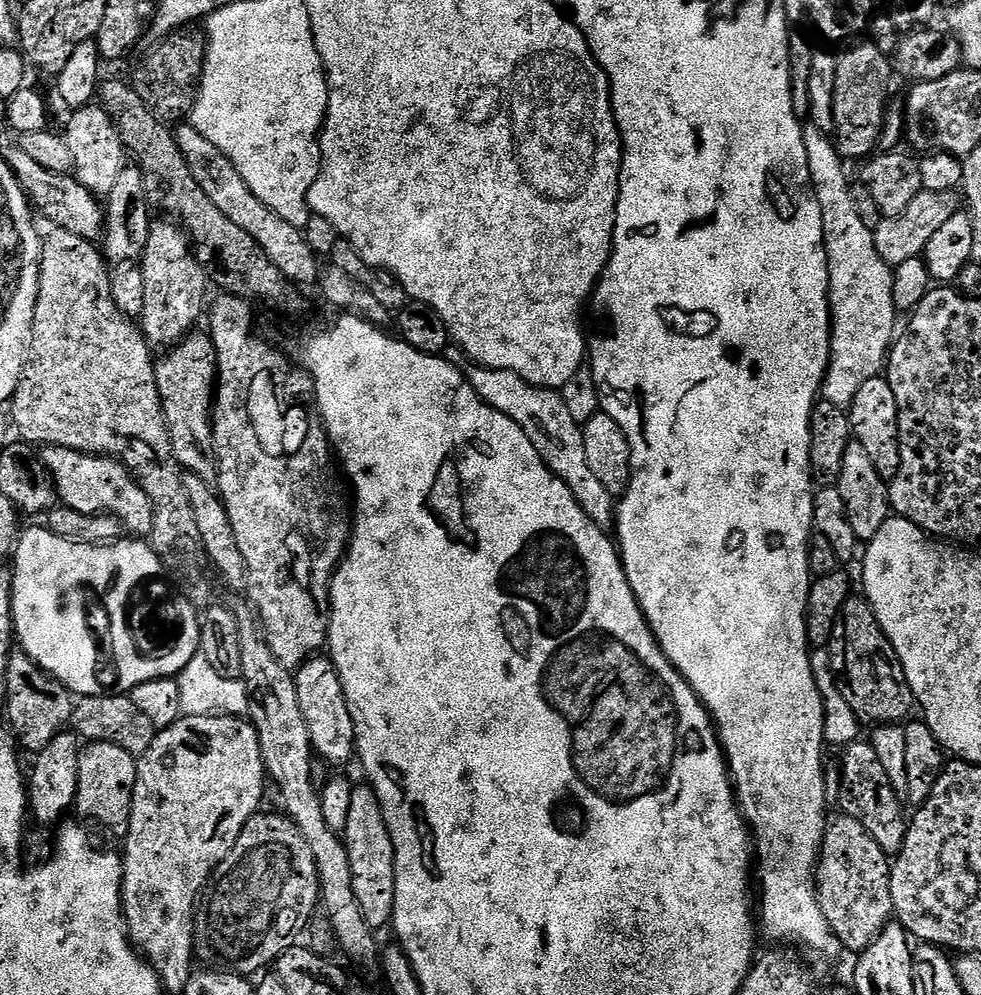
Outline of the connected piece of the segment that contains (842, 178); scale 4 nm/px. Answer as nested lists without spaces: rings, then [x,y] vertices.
[[[810,122],[803,125],[803,130],[812,188],[816,192],[818,206],[822,206],[824,249],[828,255],[831,340],[822,396],[834,406],[847,410],[854,402],[854,394],[862,390],[863,384],[870,382],[870,378],[881,375],[886,368],[888,354],[894,343],[894,333],[897,331],[896,319],[898,319],[892,290],[893,269],[886,262],[882,262],[882,256],[874,246],[874,231],[866,226],[865,217],[856,209],[856,200],[848,189],[848,176],[844,173],[846,161],[837,150],[833,137],[827,132],[818,130],[818,126]]]

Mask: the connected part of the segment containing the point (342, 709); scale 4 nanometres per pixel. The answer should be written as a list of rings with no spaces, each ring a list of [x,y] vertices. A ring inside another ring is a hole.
[[[320,654],[309,658],[305,664],[295,669],[294,679],[298,690],[298,706],[302,706],[306,730],[310,730],[313,753],[331,766],[344,764],[351,756],[353,759],[356,752],[356,731],[350,710],[346,706],[338,670],[332,665],[331,659]]]

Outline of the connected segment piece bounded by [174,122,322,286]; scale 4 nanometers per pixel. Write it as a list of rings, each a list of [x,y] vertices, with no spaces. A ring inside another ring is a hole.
[[[184,122],[180,129],[178,127],[175,129],[174,135],[176,145],[180,147],[180,152],[186,158],[186,162],[190,166],[198,186],[206,194],[206,198],[210,198],[210,202],[214,202],[214,206],[218,206],[218,210],[222,210],[222,214],[226,214],[226,218],[230,218],[230,222],[234,222],[234,226],[242,226],[242,230],[246,230],[246,234],[250,234],[250,238],[254,238],[254,242],[258,242],[258,246],[262,246],[266,258],[270,258],[270,262],[274,262],[274,266],[278,266],[278,270],[282,270],[282,274],[289,282],[296,286],[301,286],[300,284],[315,285],[320,279],[322,260],[314,250],[310,250],[303,231],[290,226],[290,222],[286,222],[286,218],[278,218],[278,214],[274,214],[274,210],[270,210],[270,206],[258,202],[258,198],[254,198],[250,186],[246,186],[246,182],[242,182],[234,162],[230,162],[230,158],[226,154],[222,154],[222,150],[218,150],[218,146],[214,146],[214,142],[210,142],[210,138],[198,134],[198,130],[192,127],[191,123]]]

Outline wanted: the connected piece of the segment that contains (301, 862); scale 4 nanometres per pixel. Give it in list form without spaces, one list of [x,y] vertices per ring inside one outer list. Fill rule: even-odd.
[[[261,810],[256,815],[251,816],[246,822],[246,826],[242,830],[242,834],[238,838],[238,842],[234,842],[234,846],[230,850],[230,854],[226,854],[226,858],[215,872],[212,873],[212,879],[208,881],[207,888],[202,893],[202,899],[198,904],[196,917],[196,935],[199,943],[209,944],[214,951],[220,952],[220,956],[225,960],[227,967],[231,971],[245,977],[251,977],[251,972],[256,972],[259,968],[275,965],[277,958],[286,951],[287,948],[293,947],[297,943],[296,940],[304,932],[304,927],[312,920],[312,915],[318,912],[320,904],[320,879],[318,878],[318,870],[314,862],[314,853],[310,851],[310,845],[307,844],[306,838],[302,838],[302,830],[298,830],[298,826],[286,814],[281,814],[279,811],[267,812]]]

